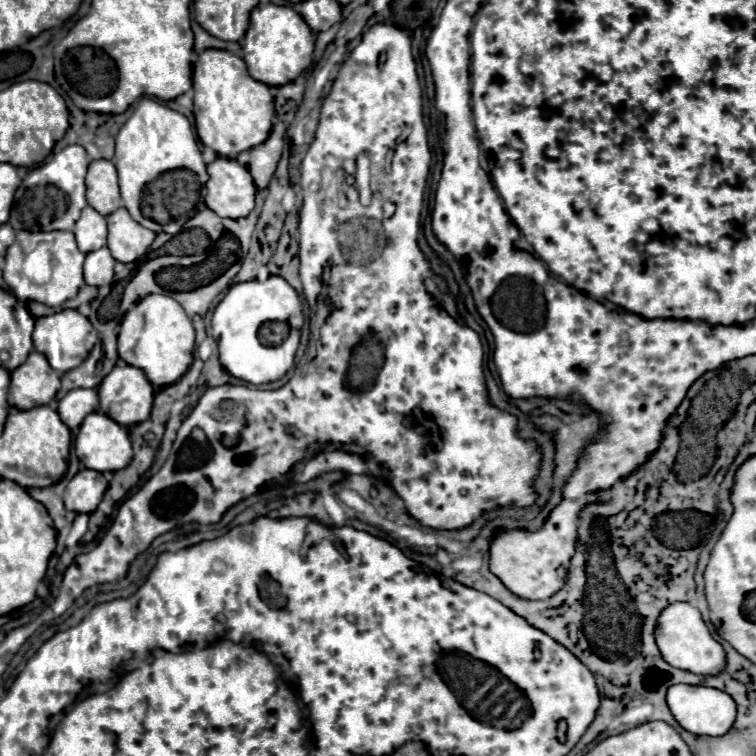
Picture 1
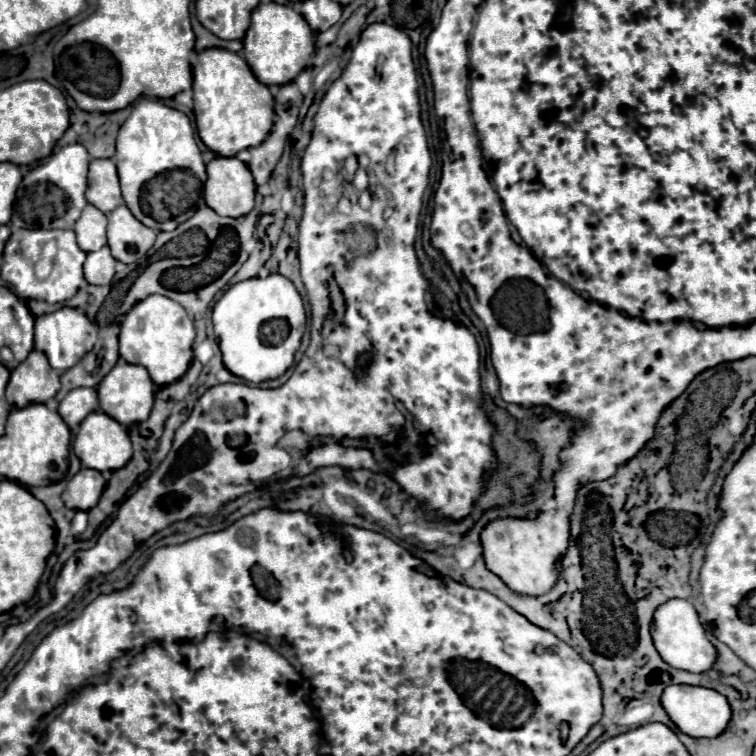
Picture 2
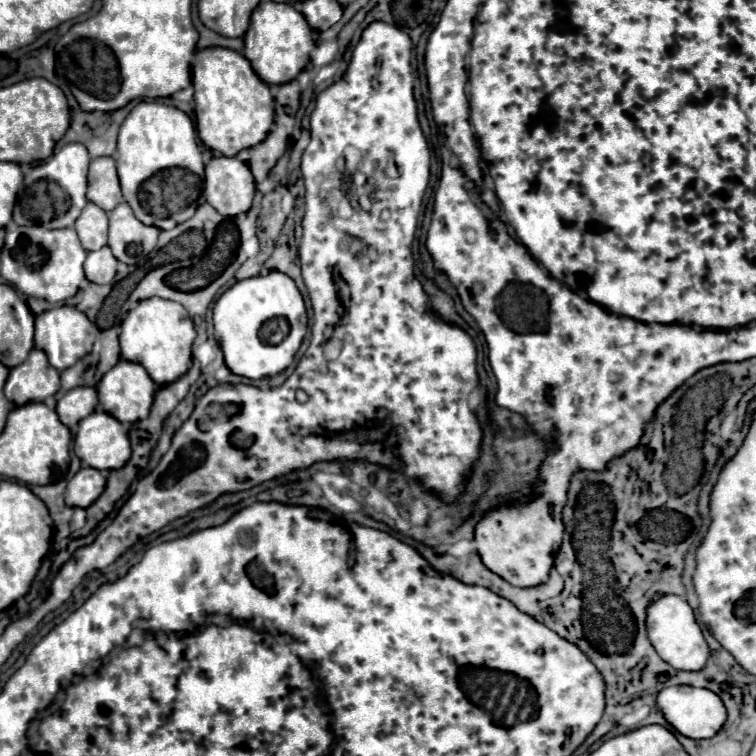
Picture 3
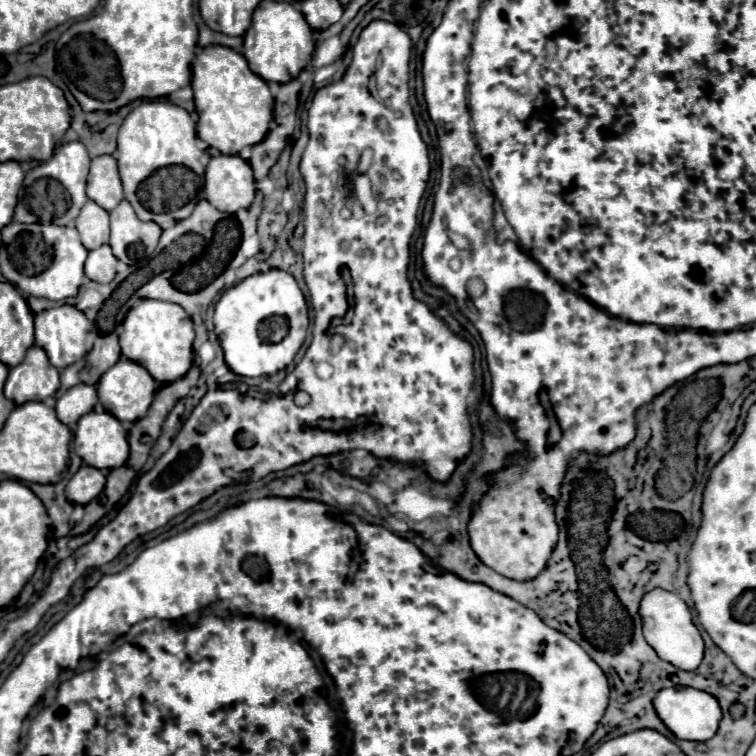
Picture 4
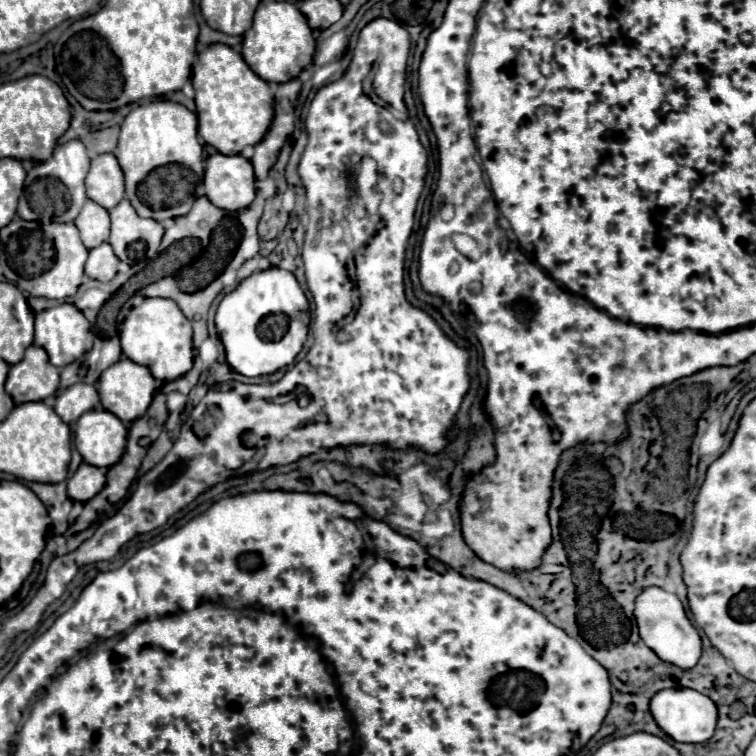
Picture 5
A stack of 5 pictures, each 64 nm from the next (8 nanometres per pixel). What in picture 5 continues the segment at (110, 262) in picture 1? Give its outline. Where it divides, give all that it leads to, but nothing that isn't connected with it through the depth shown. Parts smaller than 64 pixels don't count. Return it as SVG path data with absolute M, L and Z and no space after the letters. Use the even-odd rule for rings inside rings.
M108 242L100 244L98 248L90 250L90 256L86 260L86 274L94 280L100 282L110 282L116 276L116 266L118 266L118 258L112 250L112 246Z

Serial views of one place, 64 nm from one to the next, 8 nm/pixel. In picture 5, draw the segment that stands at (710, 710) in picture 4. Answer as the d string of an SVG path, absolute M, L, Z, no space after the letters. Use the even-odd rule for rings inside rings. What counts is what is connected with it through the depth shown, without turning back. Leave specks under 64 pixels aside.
M692 688L660 690L650 702L650 712L658 722L658 726L676 742L692 742L692 744L706 742L712 738L718 722L718 708L714 706L714 702Z

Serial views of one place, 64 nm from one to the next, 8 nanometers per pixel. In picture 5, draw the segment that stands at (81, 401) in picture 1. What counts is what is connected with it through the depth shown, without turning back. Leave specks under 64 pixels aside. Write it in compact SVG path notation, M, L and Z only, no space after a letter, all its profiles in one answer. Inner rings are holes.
M74 384L66 388L60 396L56 396L56 414L66 422L74 424L84 412L100 406L100 398L94 386L90 384Z

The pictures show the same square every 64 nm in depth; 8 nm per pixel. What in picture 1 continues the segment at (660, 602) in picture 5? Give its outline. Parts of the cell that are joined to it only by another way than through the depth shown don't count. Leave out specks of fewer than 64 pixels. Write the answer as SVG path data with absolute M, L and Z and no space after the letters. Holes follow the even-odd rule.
M676 602L670 604L658 618L656 628L656 644L662 652L662 658L680 670L688 670L702 676L714 676L722 674L726 668L726 652L720 642L716 642L704 624L698 608L694 608L688 602Z

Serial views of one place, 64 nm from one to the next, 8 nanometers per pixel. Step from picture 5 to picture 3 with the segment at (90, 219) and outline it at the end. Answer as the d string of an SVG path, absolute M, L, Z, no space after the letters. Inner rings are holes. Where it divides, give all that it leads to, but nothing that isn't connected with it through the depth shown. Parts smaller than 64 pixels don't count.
M92 202L86 204L86 208L82 210L82 214L76 220L74 228L78 232L82 248L88 250L88 252L106 246L106 242L108 242L108 238L106 238L108 216L106 216L106 212L102 208L98 208Z

